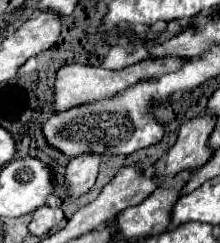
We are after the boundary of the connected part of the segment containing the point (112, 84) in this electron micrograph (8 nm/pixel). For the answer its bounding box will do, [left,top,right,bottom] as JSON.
[54,57,188,111]

